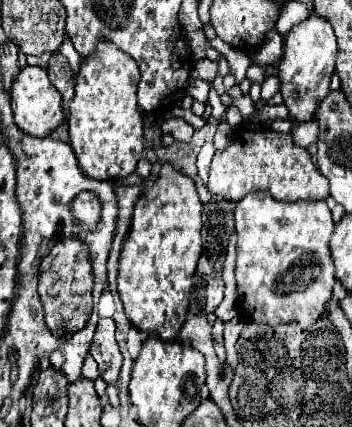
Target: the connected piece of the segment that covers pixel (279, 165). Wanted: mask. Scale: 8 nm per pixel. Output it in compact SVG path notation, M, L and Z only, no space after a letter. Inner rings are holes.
M271 127L265 129L241 129L233 133L231 145L217 151L211 163L207 189L215 195L223 195L229 201L241 201L247 193L267 191L277 201L303 201L325 199L329 195L329 183L319 173L307 149L297 147L291 135L277 133Z

